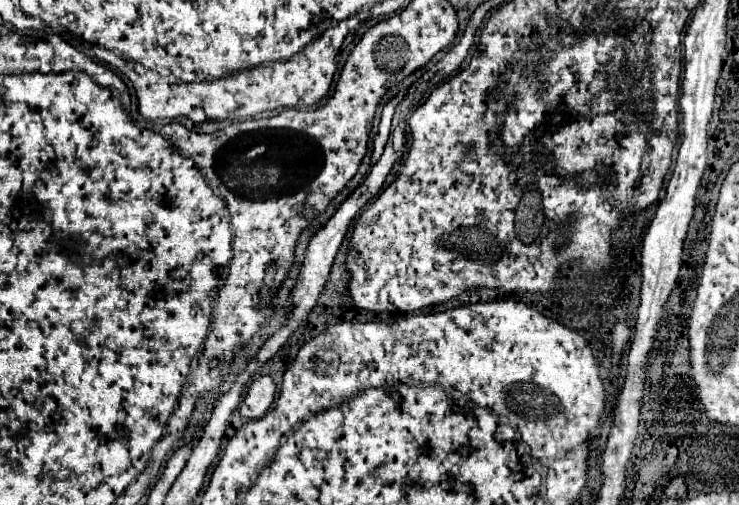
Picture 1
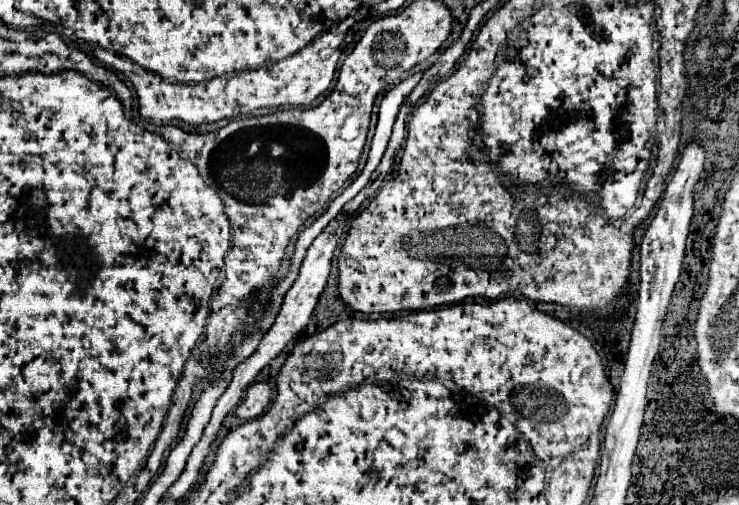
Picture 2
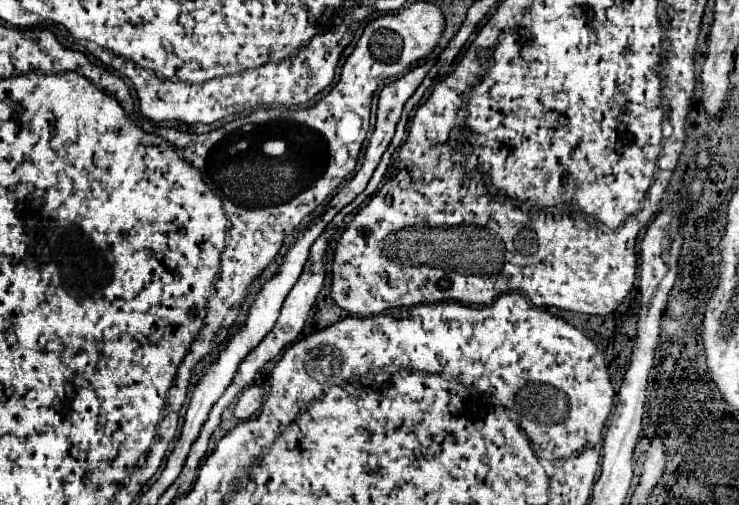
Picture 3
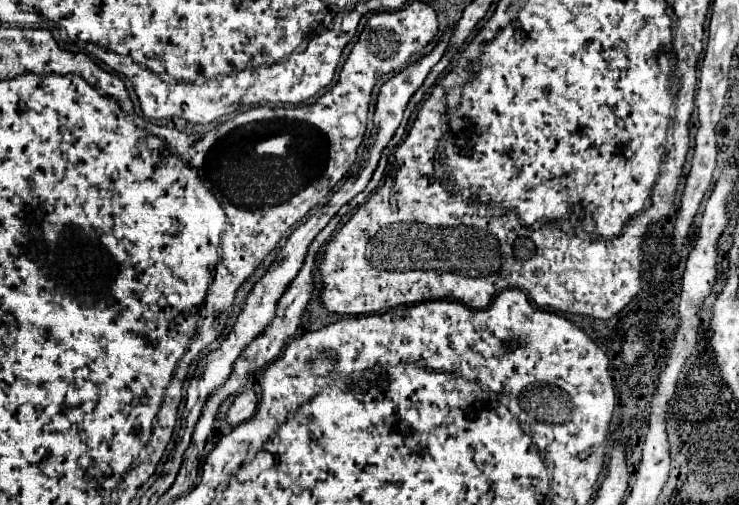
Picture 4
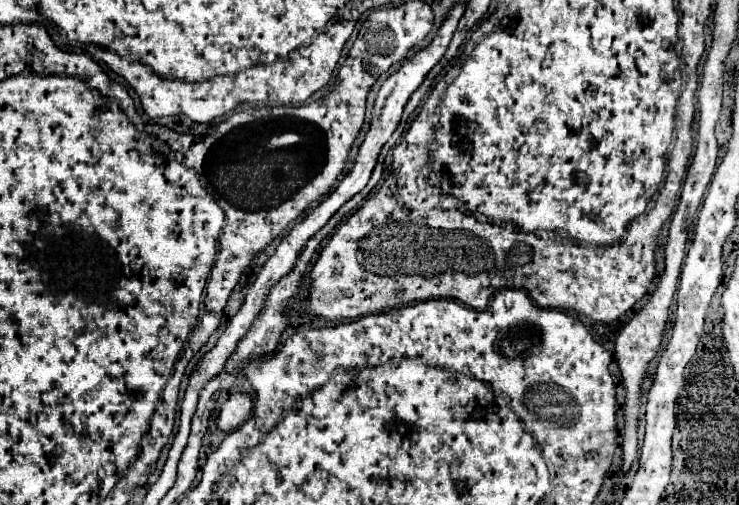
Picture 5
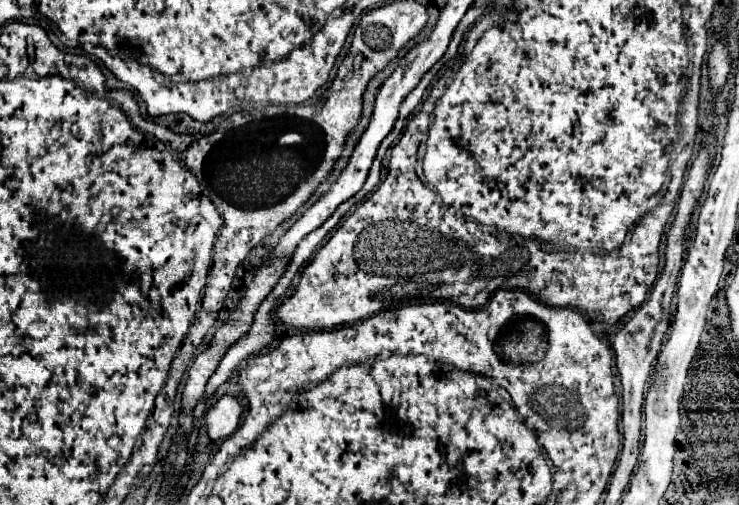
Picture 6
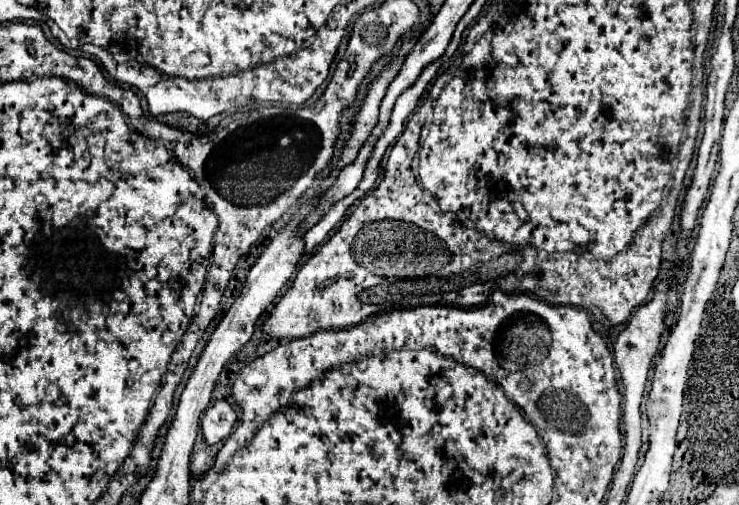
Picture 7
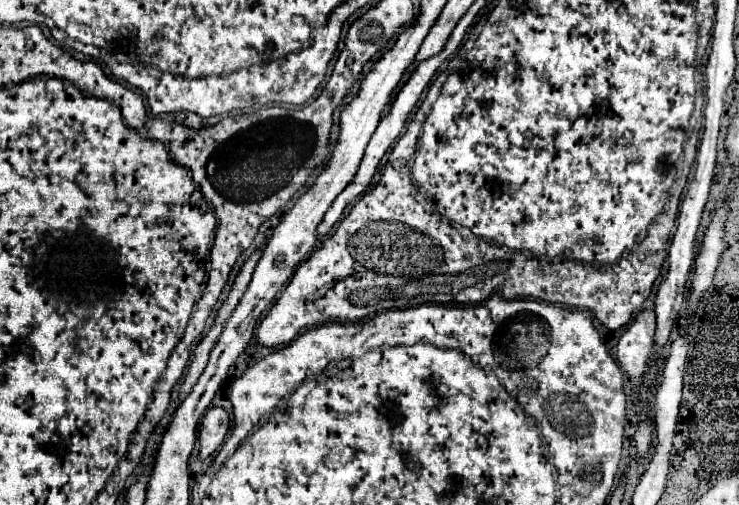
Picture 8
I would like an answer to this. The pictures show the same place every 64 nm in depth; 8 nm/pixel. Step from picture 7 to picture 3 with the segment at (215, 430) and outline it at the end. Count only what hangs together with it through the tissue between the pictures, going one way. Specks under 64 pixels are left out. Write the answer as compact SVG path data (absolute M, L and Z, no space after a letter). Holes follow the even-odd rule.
M248 386L246 390L242 390L242 394L234 406L234 418L238 418L238 420L252 418L262 406L262 396L264 396L264 390L260 386Z

